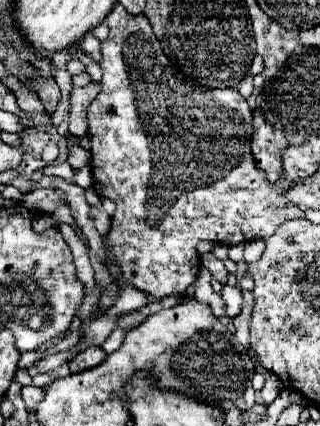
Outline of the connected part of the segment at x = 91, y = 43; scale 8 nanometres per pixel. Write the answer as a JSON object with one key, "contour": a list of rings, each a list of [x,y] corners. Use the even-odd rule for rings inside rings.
{"contour":[[[90,32],[90,34],[86,34],[84,36],[84,40],[82,40],[82,44],[80,44],[96,62],[100,60],[100,40]]]}

